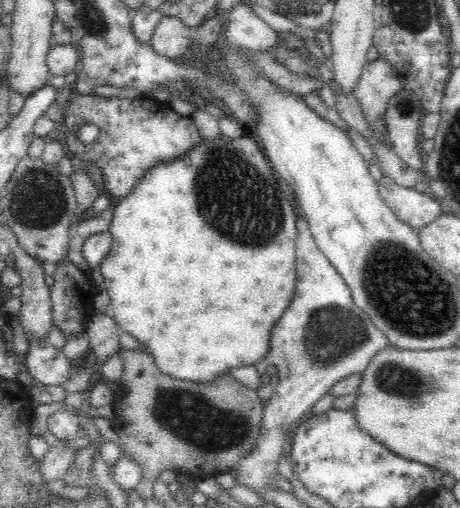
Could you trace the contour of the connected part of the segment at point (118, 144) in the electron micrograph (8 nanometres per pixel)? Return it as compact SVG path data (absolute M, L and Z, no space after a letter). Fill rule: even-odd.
M94 93L89 96L77 97L70 100L64 108L59 125L70 131L79 129L85 123L97 125L99 133L90 147L85 147L81 141L75 139L69 132L61 141L62 147L74 166L87 167L91 171L93 164L99 170L98 181L103 175L104 192L109 197L123 198L147 173L163 161L173 161L175 157L181 157L191 145L199 143L200 134L190 116L178 114L172 110L169 103L161 103L151 97L134 99L104 99Z

